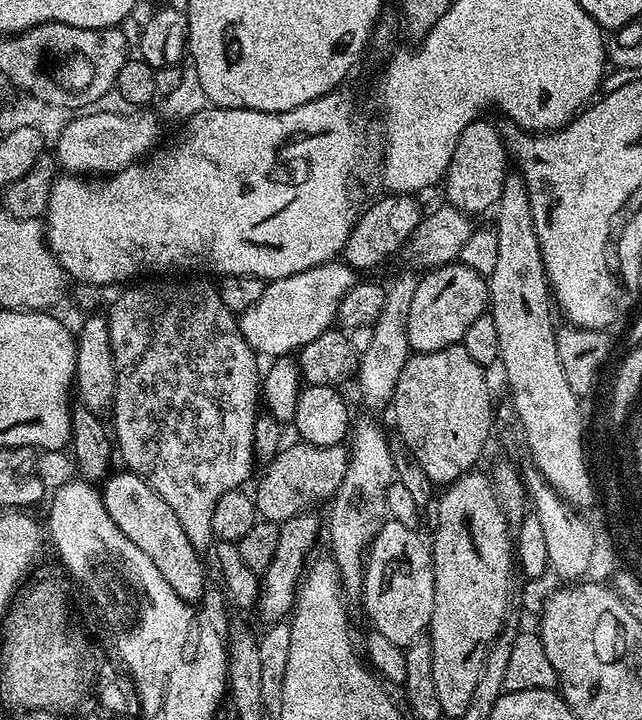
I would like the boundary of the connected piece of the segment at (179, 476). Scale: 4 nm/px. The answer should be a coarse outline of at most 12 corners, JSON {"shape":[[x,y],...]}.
{"shape":[[208,278],[106,308],[114,444],[197,550],[262,367]]}

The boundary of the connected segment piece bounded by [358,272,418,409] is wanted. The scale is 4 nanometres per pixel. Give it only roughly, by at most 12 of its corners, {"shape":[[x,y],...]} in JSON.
{"shape":[[417,273],[386,288],[359,353],[360,396],[388,408],[410,355],[406,322]]}

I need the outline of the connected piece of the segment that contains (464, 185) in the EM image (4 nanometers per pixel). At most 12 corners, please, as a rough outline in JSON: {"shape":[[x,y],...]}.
{"shape":[[470,122],[444,170],[451,207],[493,209],[508,175],[500,132]]}

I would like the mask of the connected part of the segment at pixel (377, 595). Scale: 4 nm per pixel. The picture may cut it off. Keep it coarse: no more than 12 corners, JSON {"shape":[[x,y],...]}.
{"shape":[[385,519],[364,562],[371,627],[413,644],[434,610],[432,550]]}

